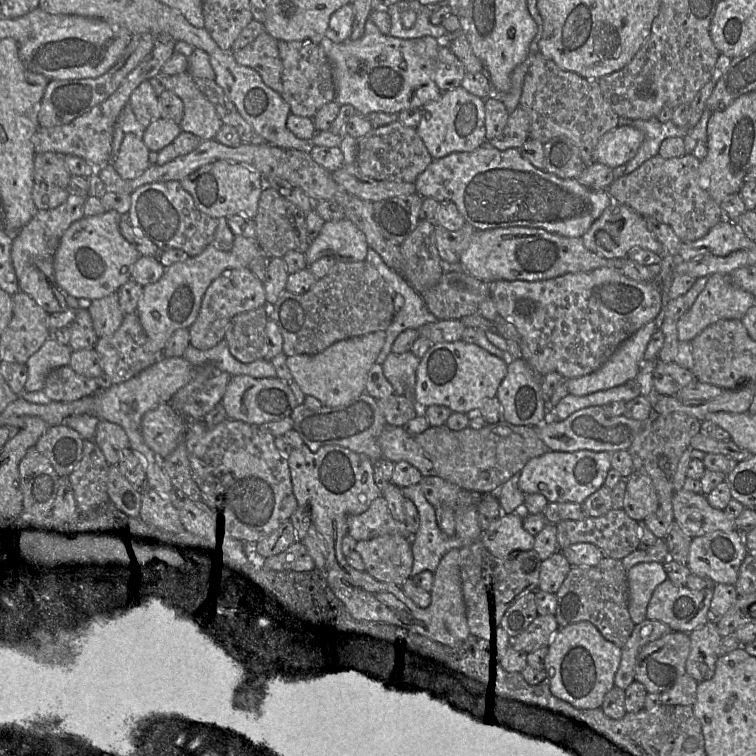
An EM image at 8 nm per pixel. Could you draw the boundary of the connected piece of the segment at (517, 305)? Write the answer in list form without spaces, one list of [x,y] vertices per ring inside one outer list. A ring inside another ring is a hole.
[[[601,267],[589,272],[567,273],[555,278],[532,282],[523,280],[498,280],[490,285],[491,297],[494,301],[498,314],[516,327],[517,331],[522,337],[522,358],[528,362],[528,364],[539,376],[545,376],[550,372],[558,372],[565,379],[572,379],[594,372],[608,360],[608,358],[624,340],[635,333],[647,322],[653,321],[662,307],[662,294],[655,280],[652,282],[638,282],[625,276],[620,271],[610,267]]]

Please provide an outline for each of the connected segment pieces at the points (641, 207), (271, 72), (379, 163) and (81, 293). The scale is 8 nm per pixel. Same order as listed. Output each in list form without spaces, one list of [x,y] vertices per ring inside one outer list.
[[[657,154],[646,160],[632,173],[614,180],[608,191],[612,196],[612,201],[626,204],[644,217],[654,217],[671,226],[682,242],[695,241],[704,237],[715,225],[723,220],[721,205],[701,185],[700,164],[701,160],[693,154],[668,159]]]
[[[266,32],[244,48],[232,53],[239,64],[255,70],[268,87],[281,93],[283,64],[278,40]]]
[[[400,121],[373,128],[357,140],[355,165],[363,175],[375,180],[414,183],[434,160],[416,129],[407,127]]]
[[[115,211],[83,217],[63,233],[52,263],[56,283],[65,294],[83,300],[82,303],[86,304],[85,301],[117,292],[130,279],[132,266],[140,255],[120,233],[122,217],[126,216]]]

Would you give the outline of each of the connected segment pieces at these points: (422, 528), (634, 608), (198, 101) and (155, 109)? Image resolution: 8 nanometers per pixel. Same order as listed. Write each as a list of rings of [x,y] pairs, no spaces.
[[[419,484],[400,488],[403,496],[415,504],[419,514],[419,528],[411,541],[411,576],[425,570],[434,572],[442,557],[453,548],[464,547],[464,542],[456,535],[448,536],[440,530],[436,508],[426,500]]]
[[[643,562],[627,571],[628,611],[635,625],[646,619],[646,611],[655,588],[667,579],[663,563]]]
[[[189,72],[168,75],[166,90],[176,94],[184,103],[181,131],[192,133],[201,141],[214,139],[223,122],[215,106],[195,84],[193,76]]]
[[[149,81],[142,82],[131,94],[128,106],[135,114],[140,131],[131,130],[127,133],[133,133],[137,138],[144,136],[145,129],[154,121],[162,117],[159,105],[159,99]]]

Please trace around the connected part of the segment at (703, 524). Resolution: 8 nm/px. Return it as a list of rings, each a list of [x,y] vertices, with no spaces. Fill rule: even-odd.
[[[681,489],[672,497],[674,521],[692,538],[720,530],[736,530],[734,520],[724,510],[712,507],[703,493]]]

